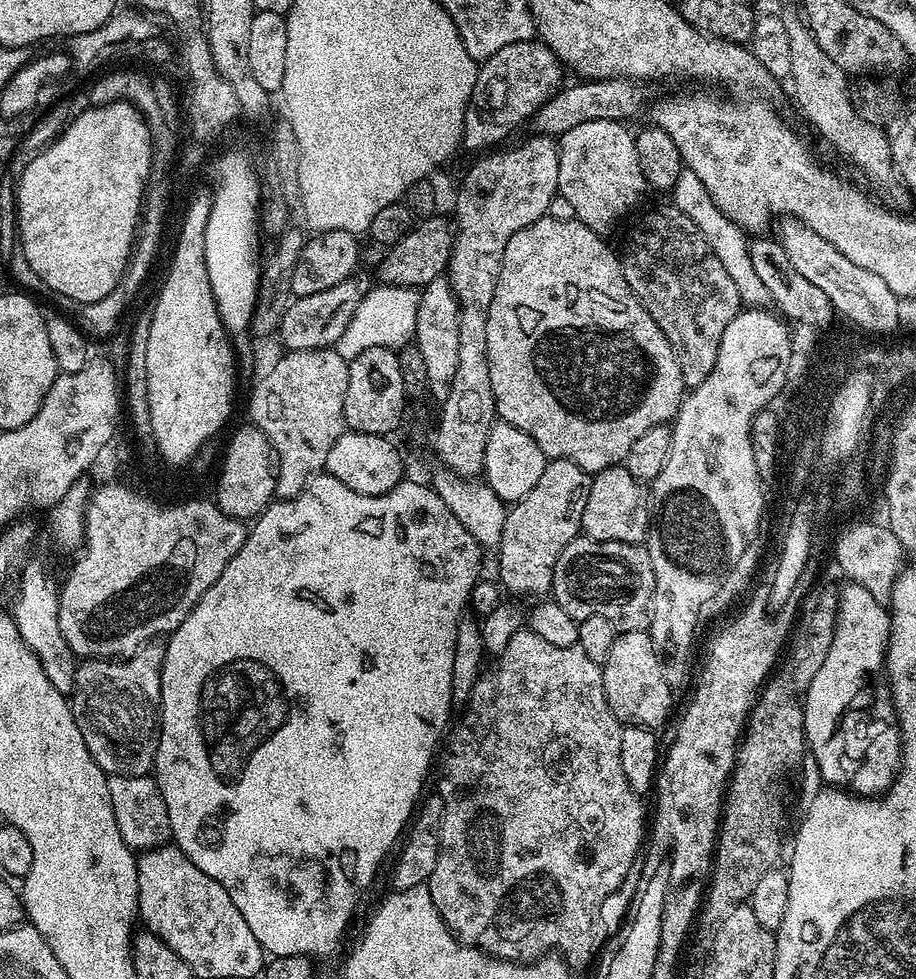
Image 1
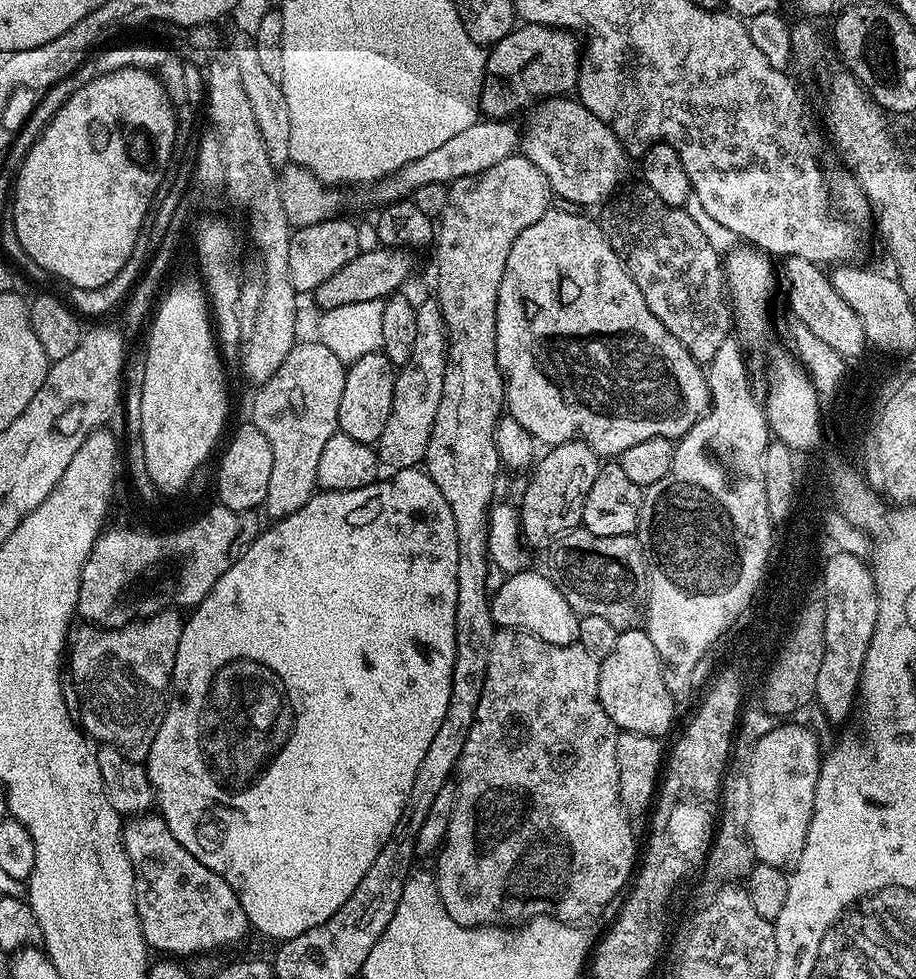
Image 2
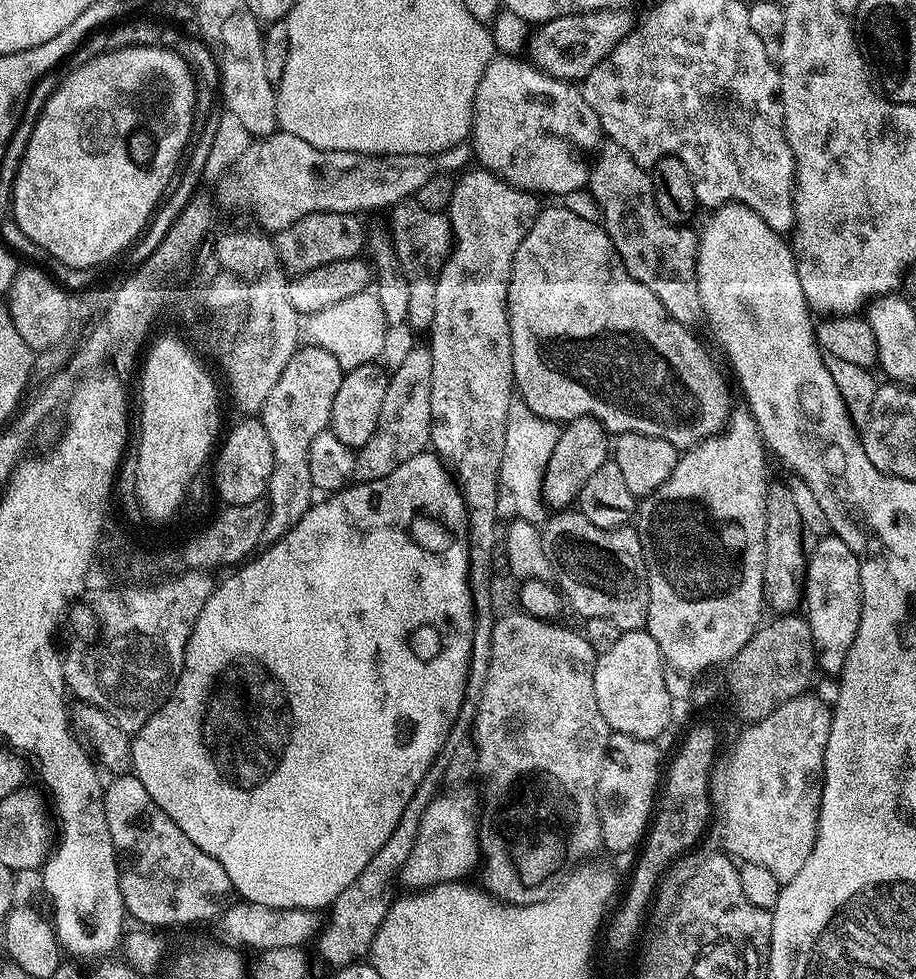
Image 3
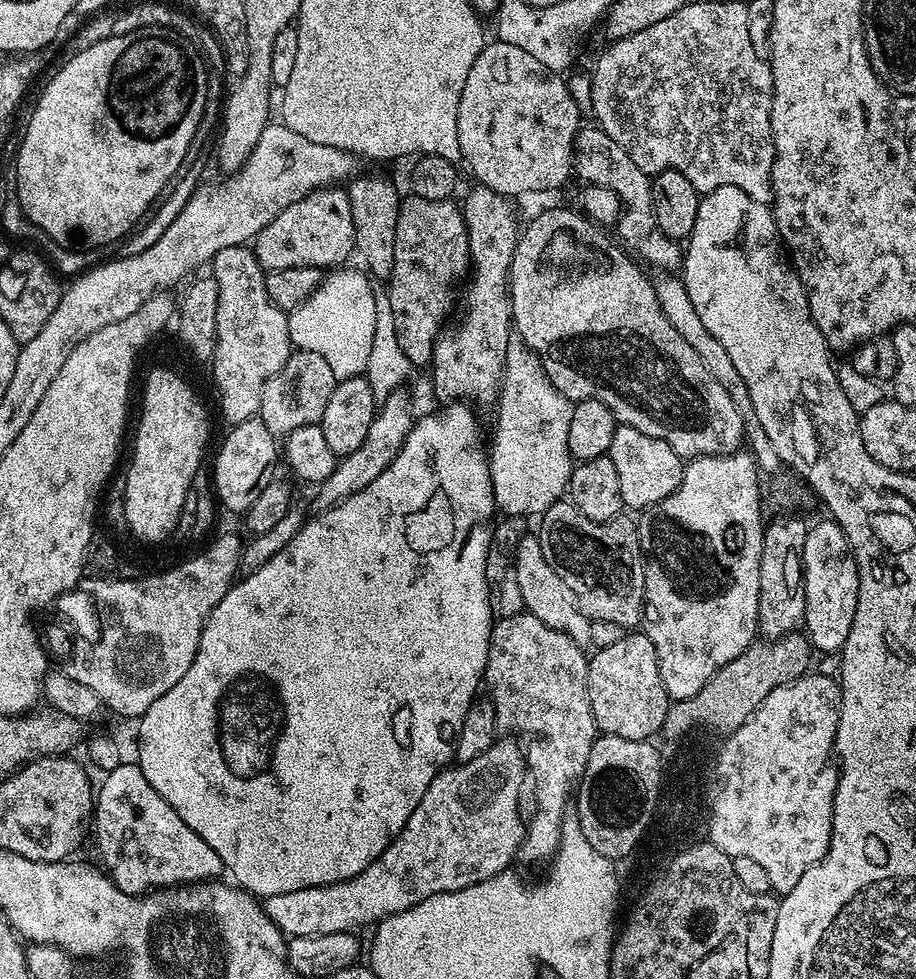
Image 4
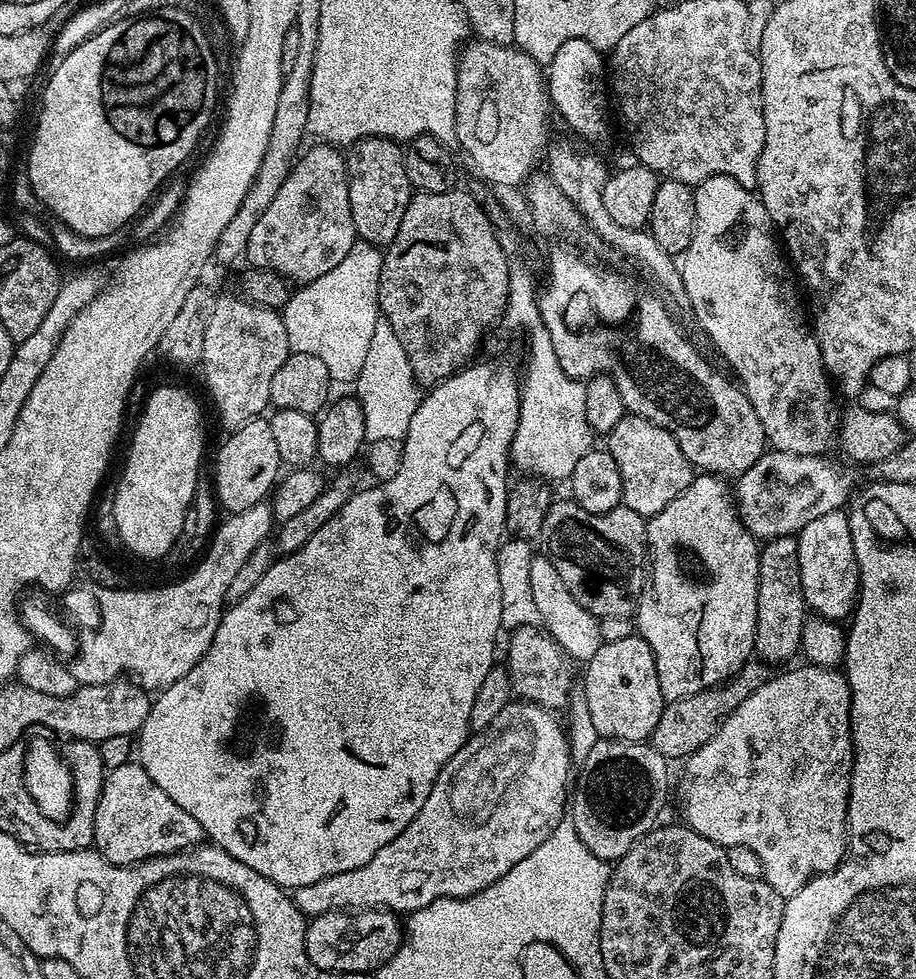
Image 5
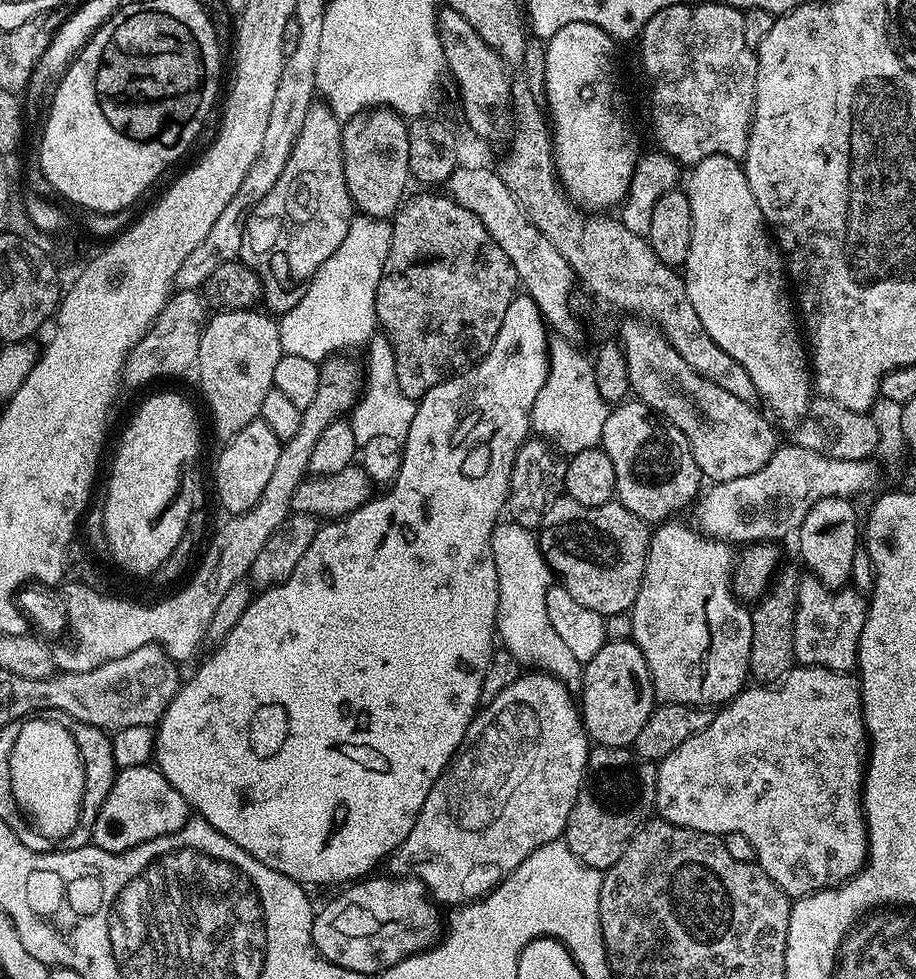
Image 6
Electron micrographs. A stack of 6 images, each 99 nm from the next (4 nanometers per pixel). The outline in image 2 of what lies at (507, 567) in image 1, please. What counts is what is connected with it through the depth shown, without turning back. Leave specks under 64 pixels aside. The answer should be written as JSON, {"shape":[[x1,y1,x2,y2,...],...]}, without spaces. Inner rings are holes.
{"shape":[[585,440,553,444,545,452,548,453,535,461,532,477,524,488,524,497,518,500,520,534,529,549,547,549,557,536,581,527,586,494,590,494,590,486,594,478,598,478,602,463,601,457]]}

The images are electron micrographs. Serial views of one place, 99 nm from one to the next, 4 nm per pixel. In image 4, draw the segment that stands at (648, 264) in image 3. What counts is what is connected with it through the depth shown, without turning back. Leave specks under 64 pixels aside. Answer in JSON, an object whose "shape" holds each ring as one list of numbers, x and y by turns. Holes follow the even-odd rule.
{"shape":[[581,126,576,132,575,175,577,177,580,175,585,185,608,187,617,195,622,207,615,222,614,231,620,235,619,243,629,253,635,254,635,257,645,265,653,264,656,268,666,268,662,270,679,269,682,264,682,248,677,241,662,234,654,218,652,181,649,173,638,170,638,166,634,166,634,158,630,158,630,154,626,154,626,150,622,150,622,146,618,146,618,142,614,142,614,138,606,134,606,130,598,126,591,127]]}

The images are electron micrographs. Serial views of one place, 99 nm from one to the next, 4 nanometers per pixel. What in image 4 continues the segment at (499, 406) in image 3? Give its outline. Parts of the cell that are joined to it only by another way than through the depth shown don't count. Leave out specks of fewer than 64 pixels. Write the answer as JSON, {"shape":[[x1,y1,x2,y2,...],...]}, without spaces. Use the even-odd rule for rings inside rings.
{"shape":[[476,186,462,200,462,211,468,226,468,250,472,263,467,281,468,294,464,298,464,317,453,332,450,330,441,335,432,352,432,388,437,398,444,400,440,402,460,402,471,392,488,396,497,391,512,328,510,273,518,239,517,205,494,190]]}

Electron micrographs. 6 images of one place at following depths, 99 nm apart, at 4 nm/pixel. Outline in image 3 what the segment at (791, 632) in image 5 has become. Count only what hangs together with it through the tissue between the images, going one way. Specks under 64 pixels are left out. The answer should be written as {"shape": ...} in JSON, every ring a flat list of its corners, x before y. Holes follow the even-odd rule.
{"shape":[[773,483,766,498,766,542,764,543,764,602,776,614,792,614,801,607,804,600,804,578,808,566,806,547,804,548,806,529,802,514,798,509,790,490,783,483]]}

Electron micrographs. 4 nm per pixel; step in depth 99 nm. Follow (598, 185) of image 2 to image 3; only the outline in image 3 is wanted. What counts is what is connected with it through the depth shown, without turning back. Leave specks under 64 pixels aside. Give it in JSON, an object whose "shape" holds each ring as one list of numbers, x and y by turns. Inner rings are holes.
{"shape":[[503,54,493,56,482,74,482,82,478,82,472,103,470,147,475,159,480,159,479,167,483,171,493,172,499,180,533,194,549,192,553,198,559,198,567,192,583,189,602,143,598,114,590,110,583,91,575,83,555,80,535,64,516,59,520,58]]}

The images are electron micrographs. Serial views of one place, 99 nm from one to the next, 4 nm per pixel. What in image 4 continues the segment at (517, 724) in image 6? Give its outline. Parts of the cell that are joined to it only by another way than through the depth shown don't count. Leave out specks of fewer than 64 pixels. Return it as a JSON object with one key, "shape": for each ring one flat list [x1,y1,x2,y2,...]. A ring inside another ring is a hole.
{"shape":[[497,739,492,747,486,749,478,758,461,763,459,766,449,766,436,775,434,782,430,782,426,794,422,794,422,802,418,802,414,814,410,814,404,829,390,841,387,850,365,872,337,884,323,884,317,888,303,888,302,890,292,890,281,896,269,896,263,901,262,907,264,911,268,913,269,918,280,927,280,931,288,938,293,936,317,936,318,934,330,934,331,932,351,932,359,929,359,924,372,926,383,920,385,916,393,916,395,912,413,908,418,902,422,902,434,894,457,892,466,886,474,886,478,882,500,875,501,872,511,865,508,863,512,859,514,861,517,859,520,845,526,839,526,820,525,817,520,817,520,791,524,788,524,776,526,780,526,756,522,748,519,748,512,740]]}

